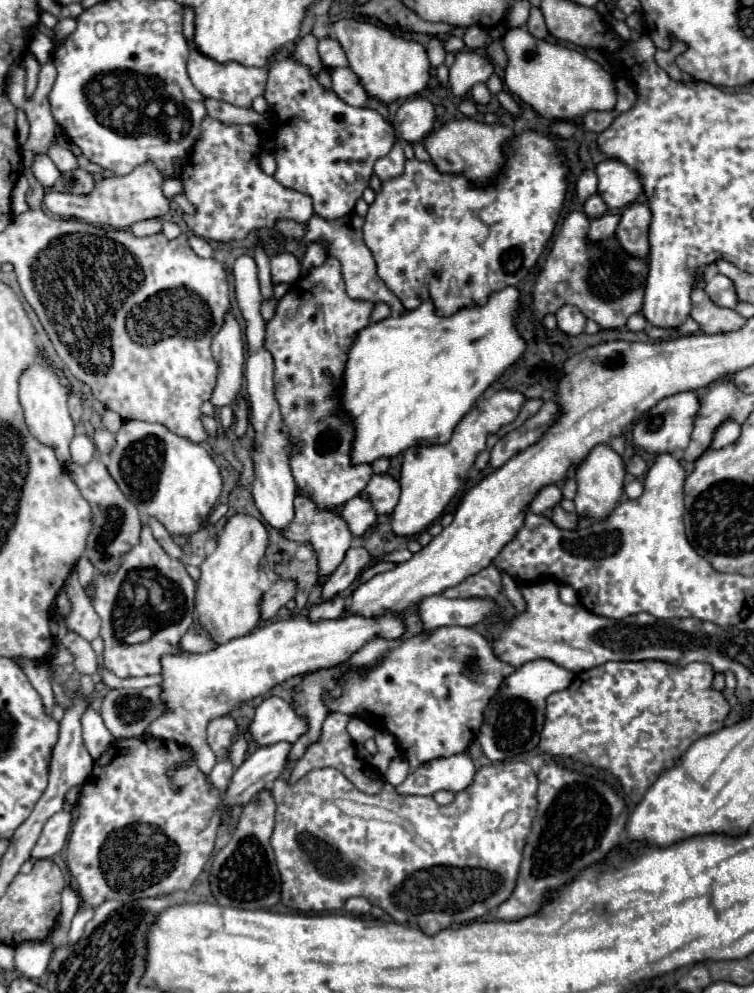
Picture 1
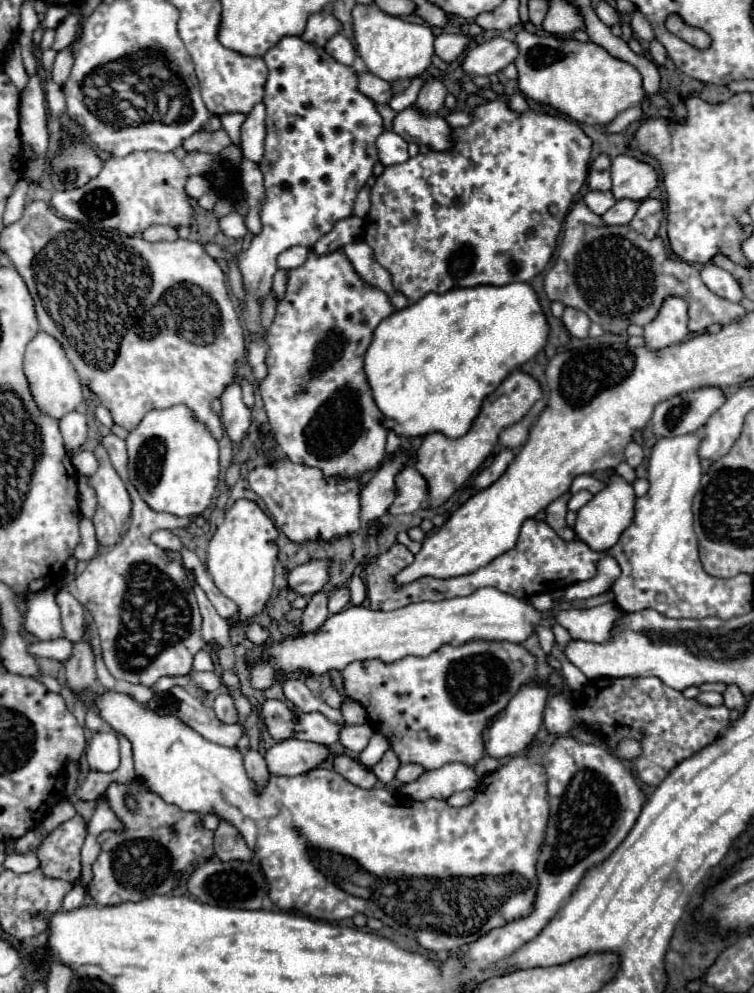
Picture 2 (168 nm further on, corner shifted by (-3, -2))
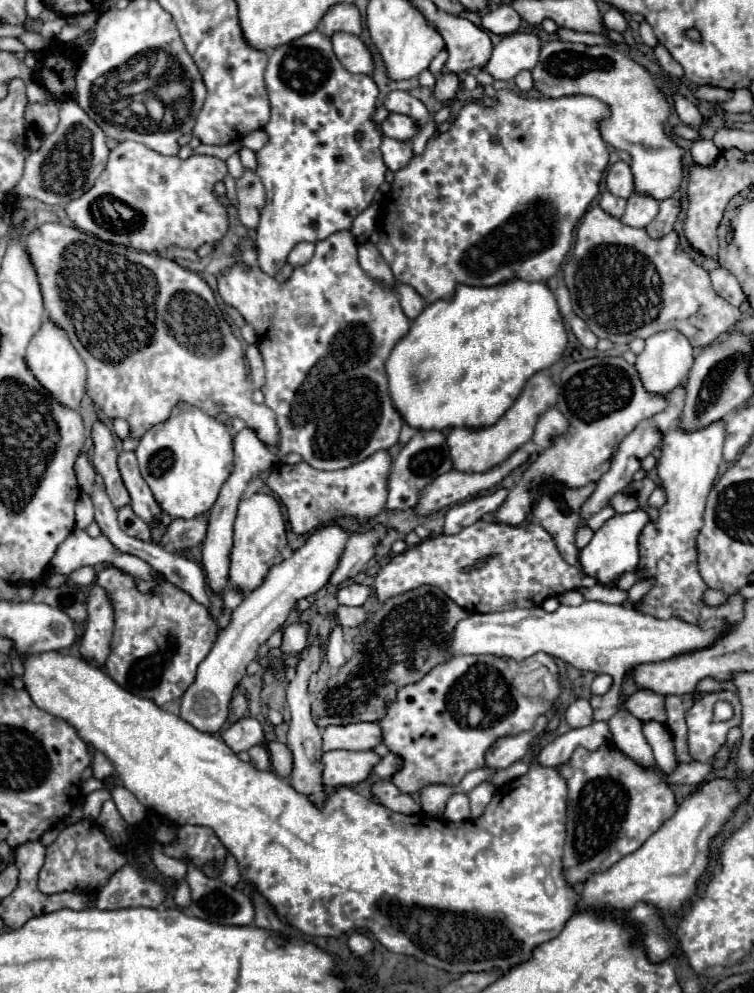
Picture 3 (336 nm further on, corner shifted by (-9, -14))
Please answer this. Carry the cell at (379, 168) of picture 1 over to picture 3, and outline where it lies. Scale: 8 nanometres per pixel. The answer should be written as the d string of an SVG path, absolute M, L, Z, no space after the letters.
M383 138L381 154L383 154L383 162L393 172L401 170L401 166L407 166L409 158L413 158L411 144L409 142L399 142L399 140L393 140L393 138Z

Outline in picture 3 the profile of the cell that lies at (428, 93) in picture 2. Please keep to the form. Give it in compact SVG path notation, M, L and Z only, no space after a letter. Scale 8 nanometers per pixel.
M439 74L437 76L437 82L435 82L435 98L439 102L447 102L447 100L453 100L455 94L459 90L459 78L457 74Z

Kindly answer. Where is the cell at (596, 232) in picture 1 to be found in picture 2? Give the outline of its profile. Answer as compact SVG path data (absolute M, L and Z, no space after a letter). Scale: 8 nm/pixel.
M623 198L623 200L617 200L617 204L607 210L607 214L603 214L603 220L611 226L617 226L617 224L629 224L637 212L641 202L637 200L629 200L629 198Z

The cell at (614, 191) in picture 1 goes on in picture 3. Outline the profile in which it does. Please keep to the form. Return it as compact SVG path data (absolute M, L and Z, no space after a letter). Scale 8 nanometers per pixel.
M551 40L543 44L539 62L531 74L535 88L545 98L583 94L605 102L609 106L609 116L599 122L599 132L607 144L631 154L635 194L649 194L655 200L673 196L683 178L683 150L677 148L665 134L663 124L669 116L669 102L653 76L641 64L609 46L585 46Z

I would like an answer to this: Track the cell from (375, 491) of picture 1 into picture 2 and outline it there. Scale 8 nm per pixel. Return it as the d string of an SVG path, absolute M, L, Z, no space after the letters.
M407 466L399 474L397 490L399 490L399 494L389 510L391 514L413 514L423 506L423 502L429 496L427 480L415 466Z

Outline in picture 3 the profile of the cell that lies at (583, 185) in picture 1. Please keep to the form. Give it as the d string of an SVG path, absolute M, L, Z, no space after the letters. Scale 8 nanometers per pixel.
M615 162L609 166L605 176L605 190L621 198L629 198L633 194L633 176L627 162Z

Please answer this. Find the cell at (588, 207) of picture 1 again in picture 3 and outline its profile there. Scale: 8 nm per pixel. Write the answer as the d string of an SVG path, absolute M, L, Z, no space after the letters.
M605 192L605 194L601 196L601 200L599 200L599 206L601 206L601 210L605 210L607 214L619 218L619 216L625 212L627 200L625 200L625 198L617 198L617 196Z

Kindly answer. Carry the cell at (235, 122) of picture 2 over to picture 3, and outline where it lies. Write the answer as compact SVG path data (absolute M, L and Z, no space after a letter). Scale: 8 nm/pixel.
M241 148L241 150L239 150L239 156L241 156L241 162L243 162L243 166L245 166L247 170L255 170L255 168L257 168L257 156L255 156L253 150Z

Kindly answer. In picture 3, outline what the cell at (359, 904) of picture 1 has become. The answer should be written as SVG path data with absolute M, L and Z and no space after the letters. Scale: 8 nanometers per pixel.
M353 932L353 934L349 936L349 948L351 948L351 952L357 954L357 956L367 956L367 954L371 952L371 948L373 948L373 942L371 942L367 936L363 936L363 934L359 934L359 932Z

